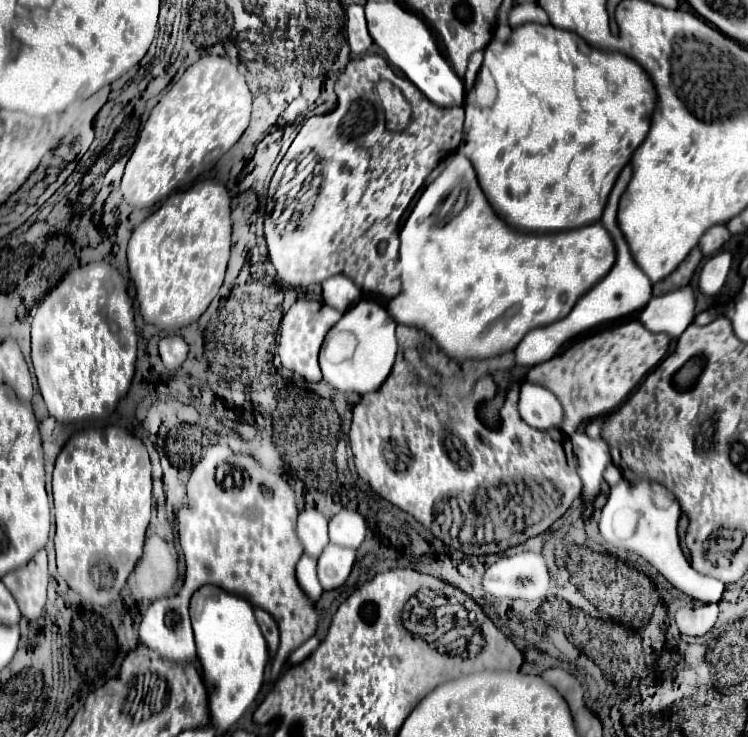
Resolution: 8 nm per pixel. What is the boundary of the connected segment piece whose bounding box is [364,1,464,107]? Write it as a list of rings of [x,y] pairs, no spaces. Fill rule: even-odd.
[[[366,1],[366,23],[374,43],[386,53],[388,61],[396,65],[404,75],[436,105],[460,107],[464,103],[464,83],[454,73],[450,63],[440,55],[436,41],[428,25],[412,11],[406,11],[394,1]]]

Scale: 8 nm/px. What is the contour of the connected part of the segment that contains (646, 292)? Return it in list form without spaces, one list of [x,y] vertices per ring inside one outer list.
[[[618,179],[618,183],[614,185],[612,193],[610,193],[610,199],[608,199],[608,205],[604,209],[604,215],[602,215],[602,225],[610,231],[612,239],[614,239],[614,245],[616,245],[616,263],[614,267],[610,269],[610,273],[598,281],[598,285],[594,285],[578,303],[576,307],[570,311],[570,315],[566,319],[560,319],[552,325],[546,325],[546,327],[538,327],[538,329],[532,329],[520,343],[518,347],[514,349],[514,357],[516,357],[516,365],[522,365],[522,367],[534,367],[538,363],[544,363],[548,359],[552,359],[558,349],[572,337],[584,333],[584,331],[590,331],[602,323],[608,323],[608,321],[614,321],[614,319],[622,319],[622,317],[628,317],[632,313],[638,313],[646,307],[646,303],[652,299],[652,281],[648,279],[648,275],[636,265],[636,261],[632,259],[630,255],[630,249],[628,249],[628,243],[618,227],[618,221],[616,221],[616,211],[618,211],[618,199],[624,191],[624,181]]]

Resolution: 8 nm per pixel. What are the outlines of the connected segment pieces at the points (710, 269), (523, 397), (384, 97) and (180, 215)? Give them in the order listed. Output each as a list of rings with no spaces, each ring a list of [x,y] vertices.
[[[720,251],[716,255],[712,255],[702,271],[700,271],[698,279],[698,289],[700,293],[708,295],[708,297],[714,297],[722,291],[724,283],[726,283],[726,277],[728,277],[728,271],[730,271],[730,263],[732,263],[732,257],[728,251]]]
[[[529,381],[521,384],[518,409],[520,417],[540,431],[560,427],[562,423],[562,405],[552,391]]]
[[[380,81],[376,85],[376,91],[386,113],[386,127],[390,131],[402,131],[410,123],[410,103],[400,95],[400,89],[394,87],[390,81]]]
[[[212,179],[172,193],[134,229],[128,243],[128,269],[136,285],[140,315],[146,323],[162,329],[180,329],[200,319],[224,281],[230,233],[230,195],[222,183]]]

